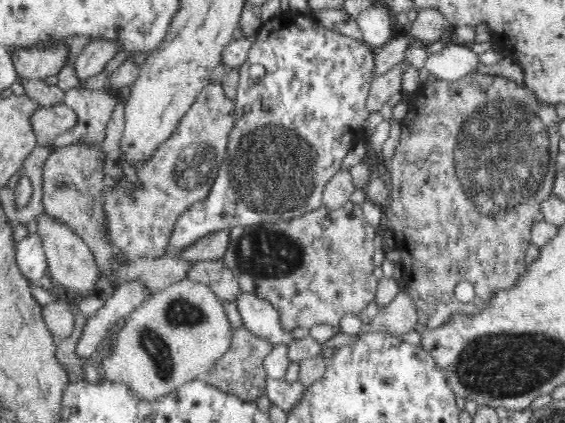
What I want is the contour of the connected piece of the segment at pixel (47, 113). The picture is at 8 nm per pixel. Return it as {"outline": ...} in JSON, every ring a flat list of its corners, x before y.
{"outline":[[64,103,52,106,39,106,30,115,30,124,38,146,49,147,53,141,62,136,64,131,70,130,76,123,76,112]]}

